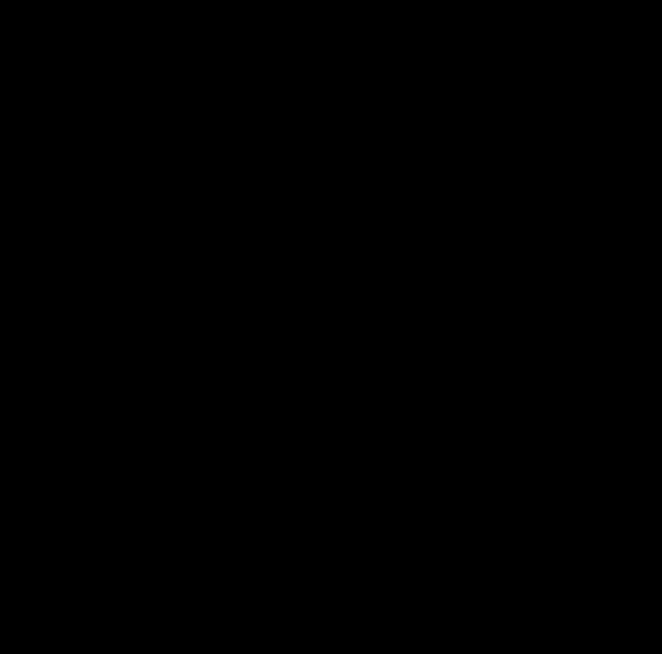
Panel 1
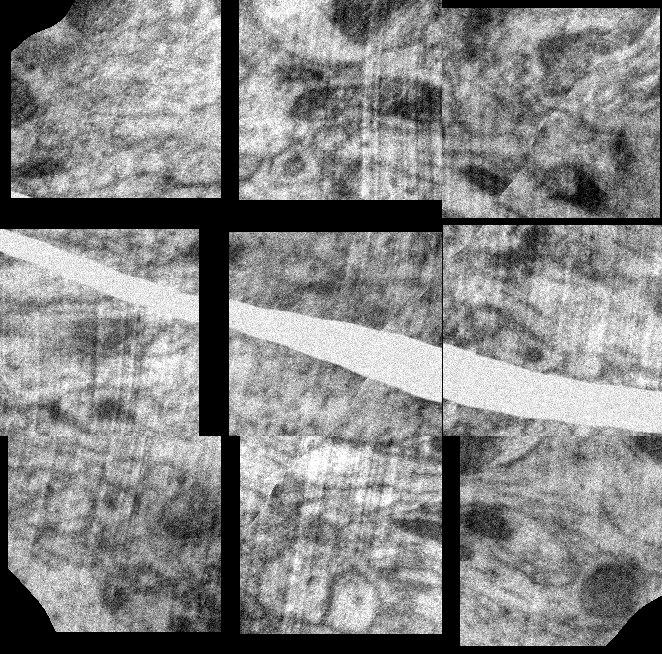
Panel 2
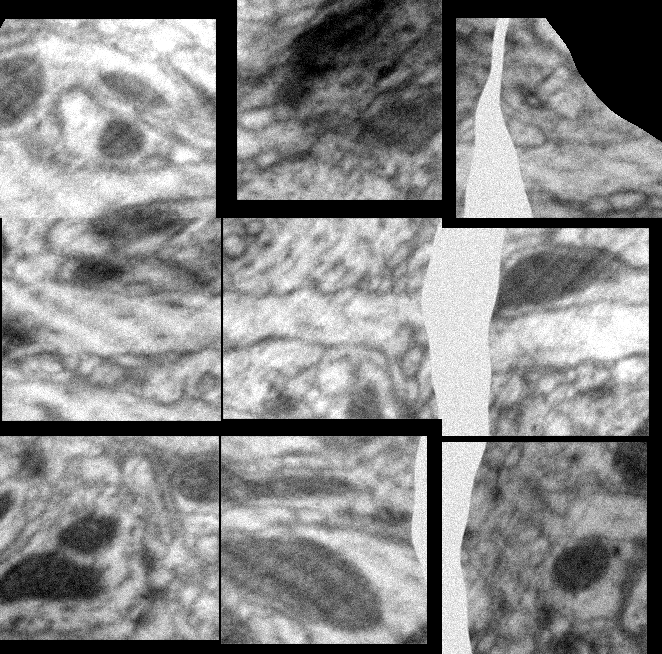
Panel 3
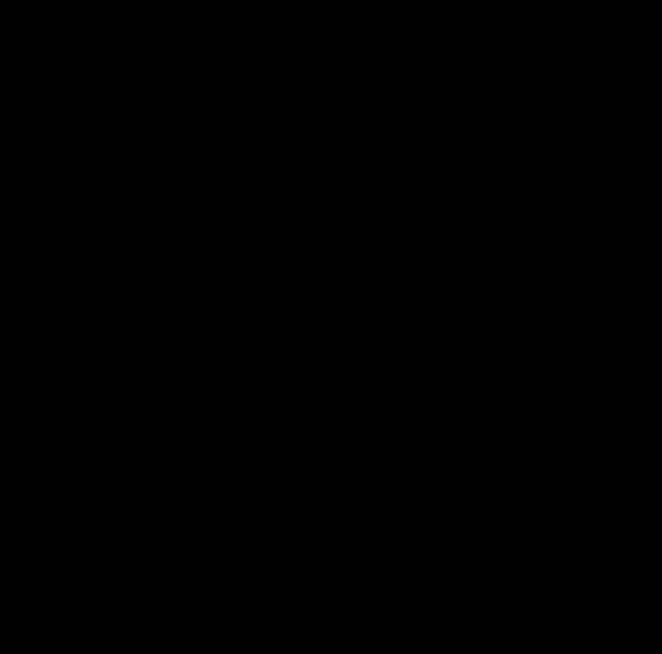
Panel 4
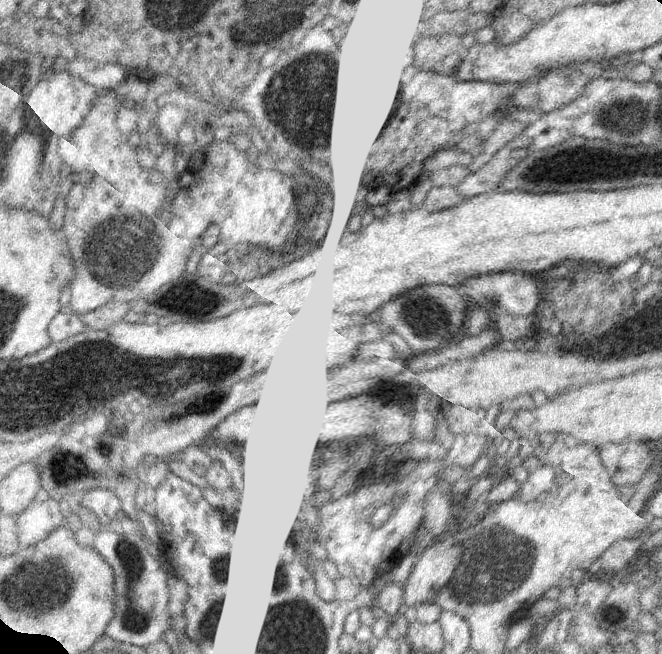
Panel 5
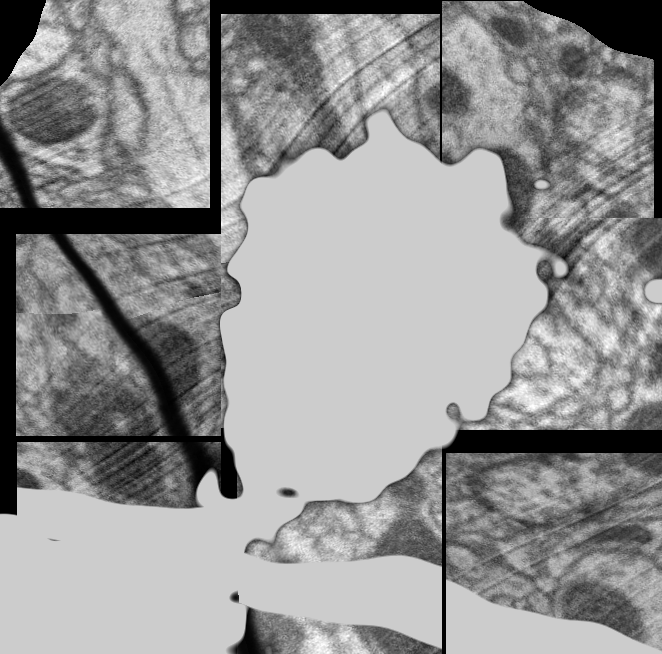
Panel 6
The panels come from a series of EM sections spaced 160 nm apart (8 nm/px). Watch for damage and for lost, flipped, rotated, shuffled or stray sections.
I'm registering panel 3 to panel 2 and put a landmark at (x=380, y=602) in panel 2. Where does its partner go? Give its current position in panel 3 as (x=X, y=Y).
(x=204, y=23)

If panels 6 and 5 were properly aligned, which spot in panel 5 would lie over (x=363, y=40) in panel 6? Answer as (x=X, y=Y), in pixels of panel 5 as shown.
(x=640, y=394)

